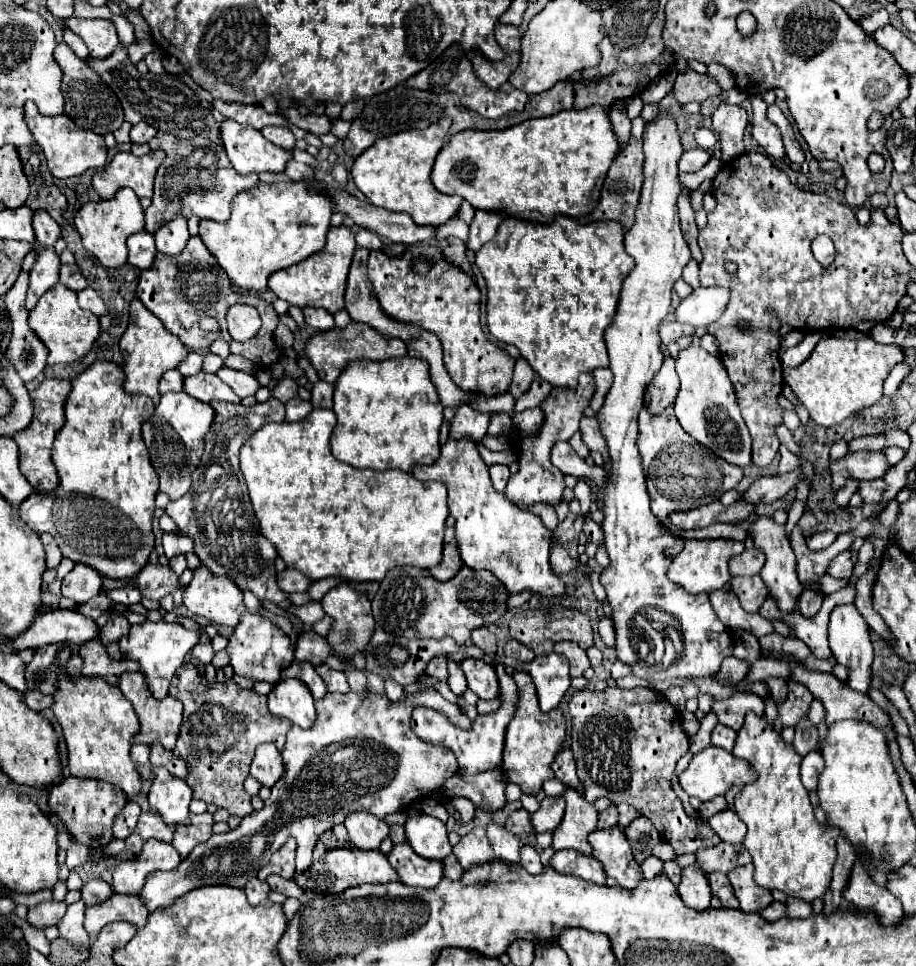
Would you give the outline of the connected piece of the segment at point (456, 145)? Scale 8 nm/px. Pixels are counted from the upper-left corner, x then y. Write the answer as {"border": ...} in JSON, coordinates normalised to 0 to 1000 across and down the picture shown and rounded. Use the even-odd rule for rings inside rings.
{"border":[[[652,109],[639,113],[615,113],[593,123],[578,123],[549,136],[501,136],[479,156],[471,187],[486,202],[503,202],[519,216],[549,218],[553,223],[586,231],[602,231],[606,220],[634,225],[652,216],[660,179],[674,163],[676,148],[665,117]]]}

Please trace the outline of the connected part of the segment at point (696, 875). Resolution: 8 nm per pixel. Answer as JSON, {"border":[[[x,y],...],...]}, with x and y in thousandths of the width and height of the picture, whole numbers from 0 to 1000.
{"border":[[[761,893],[746,900],[746,908],[743,908],[743,914],[739,920],[741,920],[743,933],[750,939],[761,941],[761,943],[767,943],[774,939],[774,933],[776,933],[774,912]]]}

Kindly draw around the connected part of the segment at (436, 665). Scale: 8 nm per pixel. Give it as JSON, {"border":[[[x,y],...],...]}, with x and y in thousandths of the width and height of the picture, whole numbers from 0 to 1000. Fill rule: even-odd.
{"border":[[[473,680],[473,684],[468,684],[464,697],[479,705],[488,705],[488,701],[490,701],[488,699],[488,680]]]}

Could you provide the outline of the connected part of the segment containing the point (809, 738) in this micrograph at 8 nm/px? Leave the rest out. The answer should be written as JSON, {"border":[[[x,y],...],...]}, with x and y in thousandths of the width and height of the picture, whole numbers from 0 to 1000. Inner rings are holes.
{"border":[[[877,744],[877,746],[870,751],[866,775],[868,775],[874,784],[879,784],[883,777],[892,775],[892,753],[890,753],[883,744]]]}

